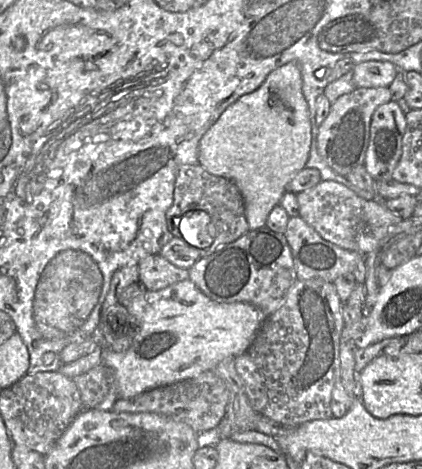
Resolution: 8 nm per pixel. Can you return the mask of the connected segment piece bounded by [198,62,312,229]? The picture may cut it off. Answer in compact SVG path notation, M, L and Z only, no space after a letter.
M288 62L273 70L256 90L241 96L226 108L199 142L199 164L210 174L232 181L240 190L249 229L266 225L270 212L280 204L288 183L305 168L309 158L312 127L302 84L301 71L295 62Z

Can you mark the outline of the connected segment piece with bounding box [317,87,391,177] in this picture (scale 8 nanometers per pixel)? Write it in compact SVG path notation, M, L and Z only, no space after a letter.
M387 87L355 88L332 104L327 118L318 127L317 150L336 174L345 177L356 167L364 165L373 113L390 101L391 93Z

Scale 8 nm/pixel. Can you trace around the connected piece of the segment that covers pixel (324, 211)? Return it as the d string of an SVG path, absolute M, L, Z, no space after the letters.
M321 180L313 188L296 195L300 217L323 239L363 256L374 250L389 228L402 220L383 205L383 200L367 201L335 181Z

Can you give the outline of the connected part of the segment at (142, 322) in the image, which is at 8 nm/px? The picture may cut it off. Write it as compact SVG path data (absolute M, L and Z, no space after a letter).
M189 279L160 290L146 290L134 297L126 309L137 326L132 344L124 352L111 350L108 345L103 350L102 346L102 363L115 373L118 399L131 398L158 387L197 377L206 371L213 371L222 360L243 354L251 346L267 318L262 310L249 303L216 302L202 293Z

